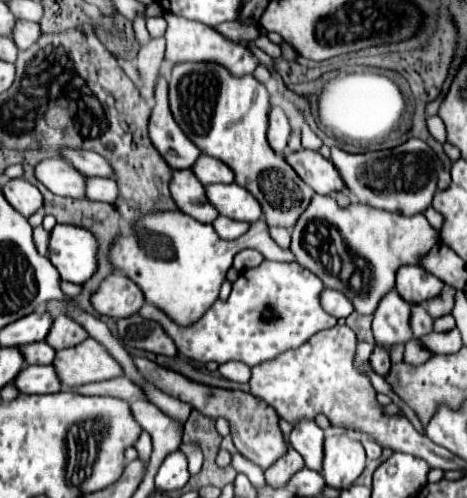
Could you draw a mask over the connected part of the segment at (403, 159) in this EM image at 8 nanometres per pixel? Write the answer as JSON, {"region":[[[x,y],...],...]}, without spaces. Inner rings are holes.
{"region":[[[408,139],[406,143],[388,151],[374,151],[374,153],[360,153],[360,155],[352,155],[342,149],[332,149],[330,161],[344,177],[346,189],[358,203],[378,207],[384,211],[396,211],[402,215],[424,213],[430,207],[436,191],[438,171],[442,167],[434,151],[424,141],[418,139]],[[368,161],[378,161],[378,179],[364,179]]]}

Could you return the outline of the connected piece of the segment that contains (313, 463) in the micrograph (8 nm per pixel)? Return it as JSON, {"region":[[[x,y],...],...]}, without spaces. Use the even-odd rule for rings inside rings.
{"region":[[[298,421],[288,439],[292,447],[304,457],[304,463],[308,469],[322,471],[324,431],[314,421]]]}

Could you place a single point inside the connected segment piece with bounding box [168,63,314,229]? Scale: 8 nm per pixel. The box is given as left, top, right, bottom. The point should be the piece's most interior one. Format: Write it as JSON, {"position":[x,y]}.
{"position":[225,116]}

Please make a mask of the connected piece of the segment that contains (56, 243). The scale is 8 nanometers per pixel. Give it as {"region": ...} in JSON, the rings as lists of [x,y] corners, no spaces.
{"region":[[[56,223],[50,231],[48,259],[58,269],[60,279],[82,285],[96,271],[96,247],[90,231]]]}

